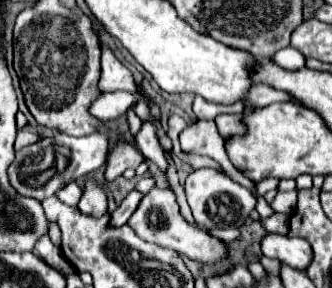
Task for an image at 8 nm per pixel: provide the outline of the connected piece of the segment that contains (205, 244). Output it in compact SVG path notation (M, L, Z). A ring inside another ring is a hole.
M154 186L140 202L140 206L136 208L136 212L130 216L128 226L132 226L132 230L146 242L152 242L156 246L164 246L164 248L172 248L174 252L178 252L180 256L186 256L194 262L206 264L206 266L214 266L216 262L226 260L228 254L228 244L224 244L222 240L218 240L216 236L212 236L210 232L190 224L178 204L176 204L176 196L170 188L158 188Z

